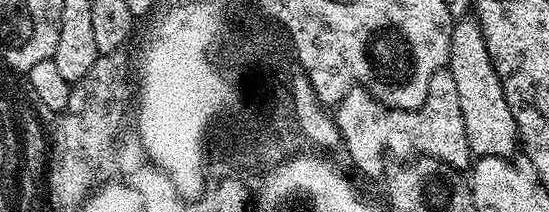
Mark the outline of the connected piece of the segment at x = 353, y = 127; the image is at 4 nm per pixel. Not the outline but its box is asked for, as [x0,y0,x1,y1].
[334,68,474,178]

